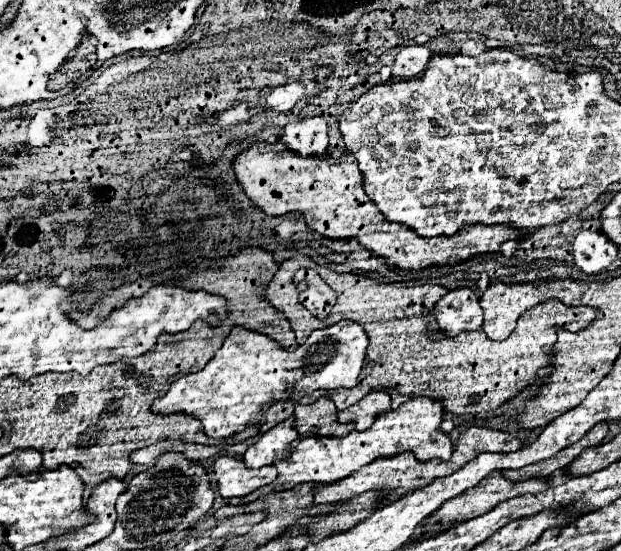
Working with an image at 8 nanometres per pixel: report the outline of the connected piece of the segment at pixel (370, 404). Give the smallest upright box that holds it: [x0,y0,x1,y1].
[338,391,390,431]

